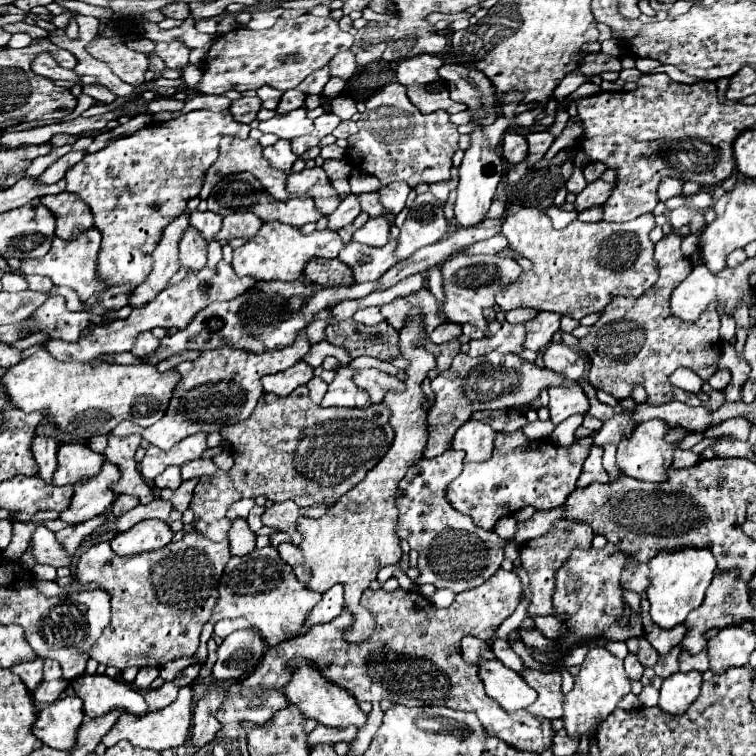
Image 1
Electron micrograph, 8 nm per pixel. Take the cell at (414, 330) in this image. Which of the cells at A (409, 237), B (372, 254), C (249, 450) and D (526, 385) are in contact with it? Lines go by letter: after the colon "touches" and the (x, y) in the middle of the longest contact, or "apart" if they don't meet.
A: apart
B: apart
C: touches (379, 459)
D: touches (427, 435)

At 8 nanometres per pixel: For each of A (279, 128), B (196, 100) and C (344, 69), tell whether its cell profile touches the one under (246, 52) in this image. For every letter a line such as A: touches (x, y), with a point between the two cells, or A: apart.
A: apart
B: touches (199, 92)
C: touches (337, 53)

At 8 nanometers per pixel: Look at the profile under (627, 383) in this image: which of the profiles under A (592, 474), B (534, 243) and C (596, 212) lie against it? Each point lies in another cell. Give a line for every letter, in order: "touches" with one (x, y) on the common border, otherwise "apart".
A: apart
B: touches (647, 289)
C: apart

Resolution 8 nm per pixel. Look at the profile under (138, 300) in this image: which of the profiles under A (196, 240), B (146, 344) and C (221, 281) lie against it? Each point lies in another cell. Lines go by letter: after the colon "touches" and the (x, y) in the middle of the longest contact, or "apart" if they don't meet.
A: touches (178, 244)
B: apart
C: touches (152, 300)

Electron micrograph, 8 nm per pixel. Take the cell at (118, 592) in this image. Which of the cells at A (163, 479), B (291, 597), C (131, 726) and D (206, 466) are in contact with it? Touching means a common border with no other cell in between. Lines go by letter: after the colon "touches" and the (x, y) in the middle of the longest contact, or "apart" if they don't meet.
A: apart
B: touches (217, 588)
C: apart
D: apart

